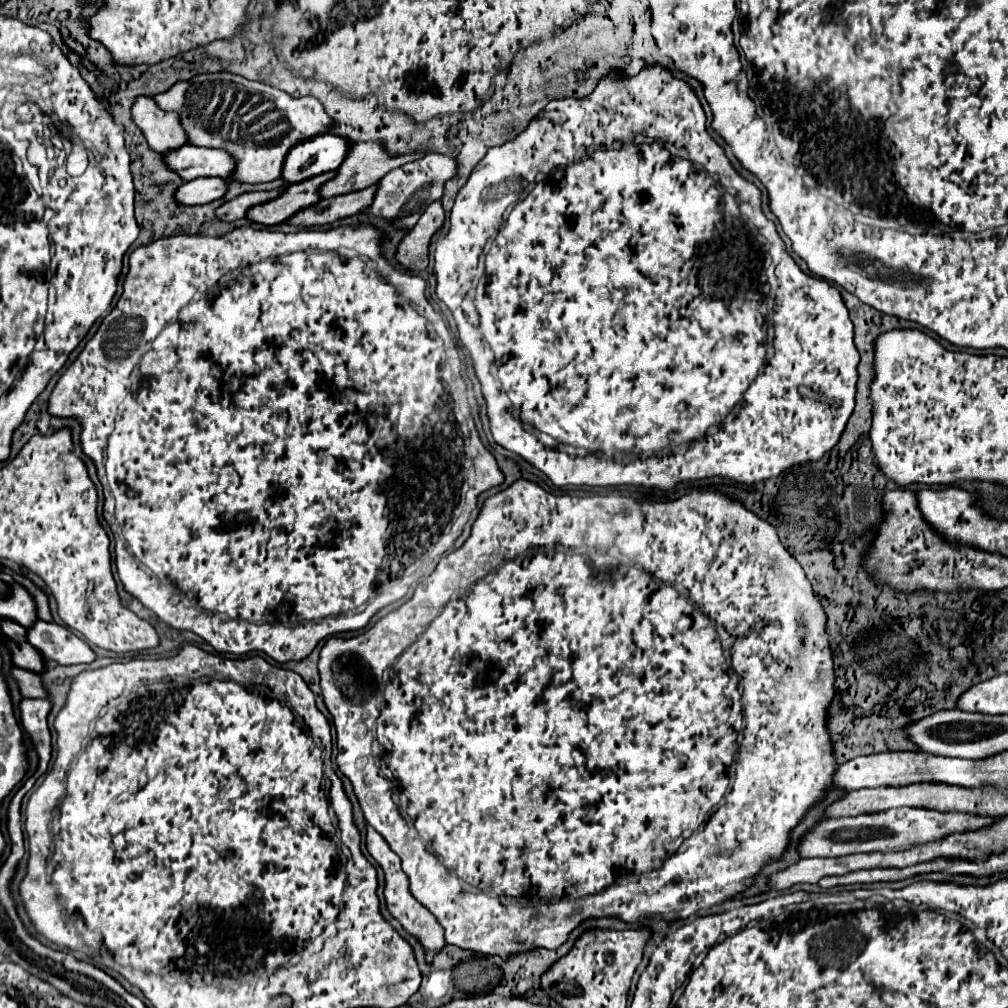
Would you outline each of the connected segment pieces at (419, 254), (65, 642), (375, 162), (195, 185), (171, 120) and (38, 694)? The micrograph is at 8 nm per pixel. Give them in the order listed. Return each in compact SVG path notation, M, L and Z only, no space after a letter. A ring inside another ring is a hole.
M432 202L424 214L420 216L420 220L416 222L416 226L400 240L398 248L396 248L396 262L400 266L404 266L406 270L426 270L428 266L428 242L432 238L432 234L442 226L444 222L444 210L440 206L440 202Z
M36 620L32 628L26 628L26 640L46 660L54 660L58 664L88 664L94 660L94 652L84 640L54 622Z
M380 142L354 144L352 152L348 152L348 156L344 158L344 164L340 164L340 170L336 170L336 176L320 186L320 198L332 198L374 186L384 174L416 158L420 156L392 158L380 146Z
M196 178L190 182L180 184L176 188L176 202L178 204L208 204L212 200L222 198L226 192L224 178Z
M138 96L130 108L130 114L134 124L142 130L148 146L156 152L180 148L188 142L180 126L178 114L160 110L148 96Z
M12 668L10 674L16 680L22 696L26 696L26 698L44 698L46 696L46 692L42 688L42 682L40 682L40 676L36 672L28 672L28 670L22 670L22 668Z

